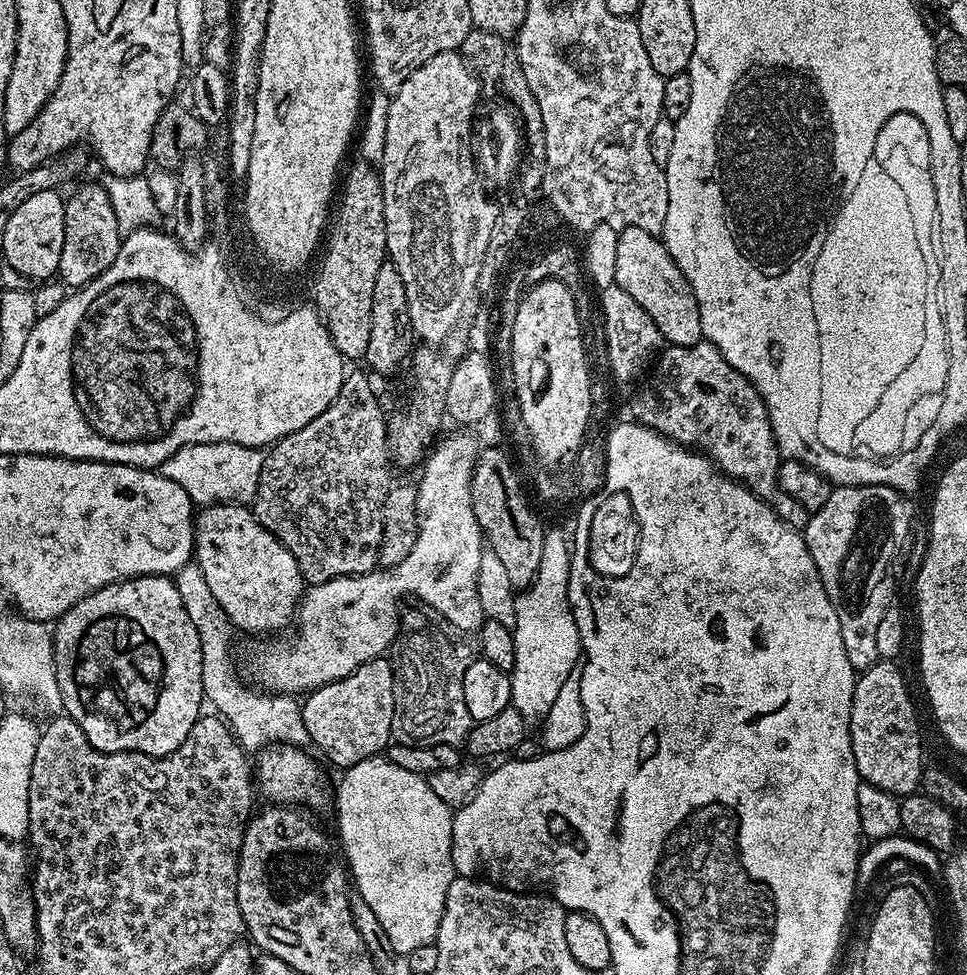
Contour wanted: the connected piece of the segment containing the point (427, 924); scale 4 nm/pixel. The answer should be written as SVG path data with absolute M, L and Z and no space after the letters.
M364 759L362 762L355 763L354 766L345 769L341 776L343 778L338 790L338 826L348 858L346 862L349 873L355 889L369 903L371 910L378 916L378 922L381 922L382 928L386 931L389 949L393 953L395 951L400 953L400 956L407 956L412 950L433 943L438 926L441 924L442 910L445 909L446 892L449 889L450 882L456 877L452 860L453 811L435 795L434 790L430 789L425 777L418 775L416 772L404 770L400 766L394 766L387 760Z

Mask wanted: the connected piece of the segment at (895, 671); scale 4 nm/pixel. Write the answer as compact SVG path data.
M880 659L857 675L850 706L850 742L861 781L903 798L921 787L926 761L920 757L920 724L916 721L916 708L898 665Z

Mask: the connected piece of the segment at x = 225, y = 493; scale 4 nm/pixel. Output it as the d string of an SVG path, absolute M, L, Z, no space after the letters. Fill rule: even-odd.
M214 442L213 444L187 444L179 448L173 456L162 465L162 474L166 478L170 478L174 482L178 482L178 486L182 486L182 490L186 490L188 497L192 499L193 505L207 506L210 504L222 504L225 502L251 502L256 499L256 491L260 485L260 475L264 470L265 453L259 448L251 448L242 444L231 444L230 442Z

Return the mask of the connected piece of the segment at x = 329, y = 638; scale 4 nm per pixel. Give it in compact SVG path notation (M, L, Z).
M432 451L427 453L423 466L424 473L418 479L416 490L420 533L410 558L406 558L406 562L398 562L398 566L368 572L365 576L343 576L311 585L301 596L294 613L296 633L268 640L256 652L256 676L260 679L261 689L272 694L307 694L315 688L346 678L346 674L358 670L358 666L366 662L383 657L396 640L401 614L396 603L403 596L417 596L421 605L439 612L457 633L475 633L484 625L486 617L478 598L478 570L482 566L486 541L478 526L477 505L462 504L462 520L436 520L436 455Z

